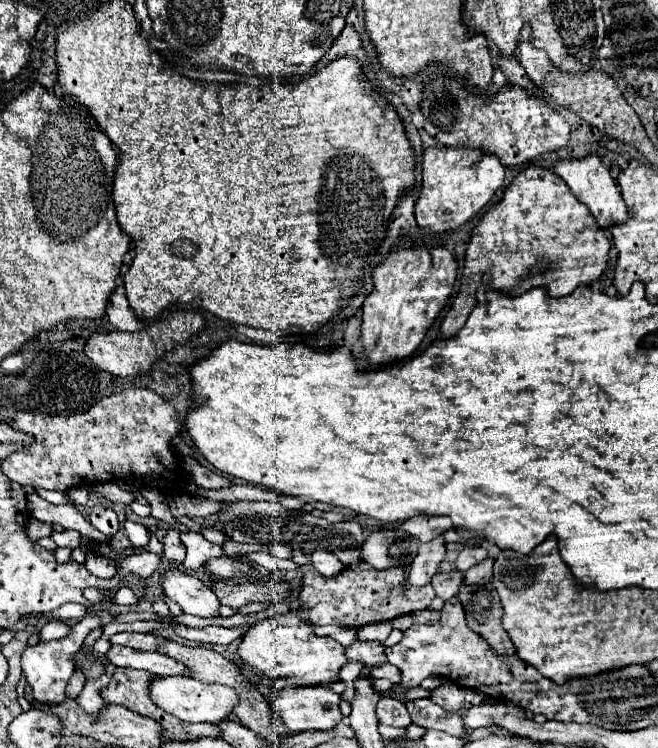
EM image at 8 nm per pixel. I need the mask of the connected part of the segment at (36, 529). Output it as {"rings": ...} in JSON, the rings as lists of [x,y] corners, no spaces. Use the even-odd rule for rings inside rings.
{"rings":[[[31,520],[29,526],[27,526],[27,536],[29,536],[31,540],[39,540],[39,538],[43,538],[43,536],[51,536],[51,532],[53,532],[53,524],[49,524],[49,522]]]}

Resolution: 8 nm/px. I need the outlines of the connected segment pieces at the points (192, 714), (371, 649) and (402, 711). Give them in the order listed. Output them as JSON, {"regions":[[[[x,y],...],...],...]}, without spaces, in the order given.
{"regions":[[[[155,676],[149,686],[149,698],[163,708],[165,712],[177,716],[179,720],[185,722],[211,722],[217,724],[219,720],[231,720],[233,718],[233,706],[237,704],[235,690],[229,686],[219,686],[219,684],[203,684],[191,676],[169,676],[169,678],[159,678]]],[[[355,638],[347,648],[345,648],[347,658],[355,658],[365,664],[365,668],[375,668],[387,662],[385,656],[385,646],[381,642],[367,642]]],[[[381,698],[377,704],[377,718],[381,724],[407,728],[411,724],[407,706],[395,698]]]]}

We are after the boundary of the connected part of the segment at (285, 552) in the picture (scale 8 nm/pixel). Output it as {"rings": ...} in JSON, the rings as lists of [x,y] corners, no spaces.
{"rings":[[[269,544],[268,551],[278,559],[291,559],[293,556],[292,549],[285,544]]]}

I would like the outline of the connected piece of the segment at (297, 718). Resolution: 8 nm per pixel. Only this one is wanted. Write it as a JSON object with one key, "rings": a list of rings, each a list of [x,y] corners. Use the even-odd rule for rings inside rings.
{"rings":[[[274,680],[273,691],[276,696],[275,706],[279,712],[279,718],[285,722],[285,726],[291,732],[303,732],[303,730],[331,730],[341,722],[341,710],[339,710],[339,694],[335,694],[331,688],[321,686],[298,686],[294,684],[283,685],[283,680]]]}

